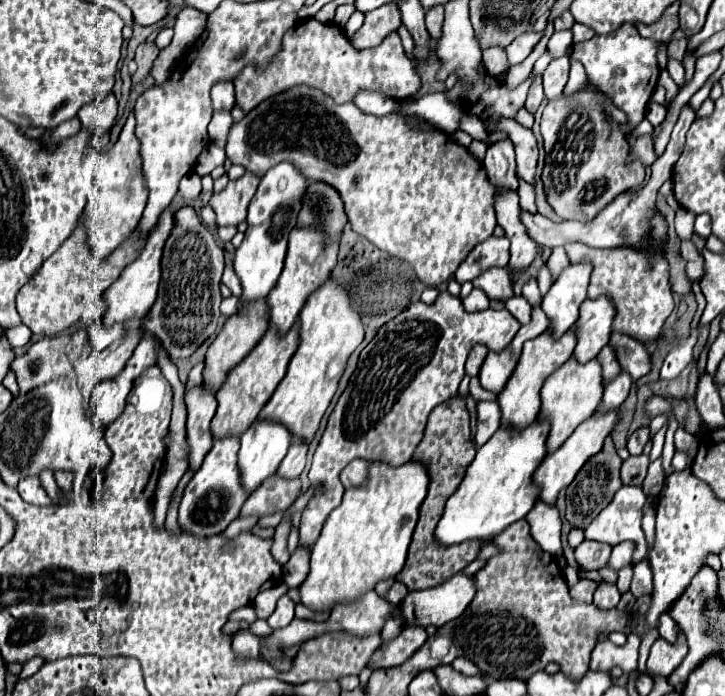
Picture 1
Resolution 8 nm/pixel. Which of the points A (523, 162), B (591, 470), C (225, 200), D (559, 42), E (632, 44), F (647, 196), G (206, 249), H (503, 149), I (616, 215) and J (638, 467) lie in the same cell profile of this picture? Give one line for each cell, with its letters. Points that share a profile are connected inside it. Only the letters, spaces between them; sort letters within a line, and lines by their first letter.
A
B
C
D
E
F I
G
H
J

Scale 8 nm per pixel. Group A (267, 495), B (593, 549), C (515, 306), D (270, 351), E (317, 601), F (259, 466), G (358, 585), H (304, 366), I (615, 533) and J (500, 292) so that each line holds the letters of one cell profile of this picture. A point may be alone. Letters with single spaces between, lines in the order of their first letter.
A
B
C
D
E G
F
H
I
J

